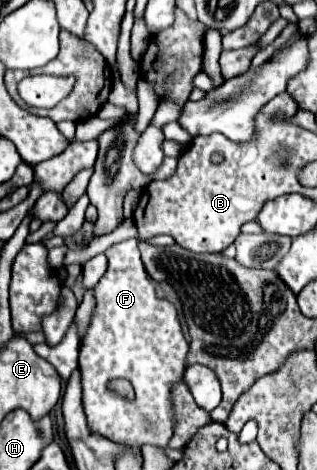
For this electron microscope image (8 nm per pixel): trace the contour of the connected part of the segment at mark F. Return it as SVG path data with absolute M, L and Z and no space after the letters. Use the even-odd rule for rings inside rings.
M127 239L117 245L111 245L105 255L109 259L109 267L101 281L95 285L95 311L91 315L91 323L81 339L79 347L79 371L83 385L83 407L87 415L89 429L105 435L115 443L127 445L167 445L173 435L173 413L171 413L171 387L183 377L185 371L185 355L189 343L183 337L177 309L169 301L161 301L155 297L155 289L143 269L137 239ZM111 379L129 379L135 389L135 399L125 401L121 395L111 391L107 383Z

